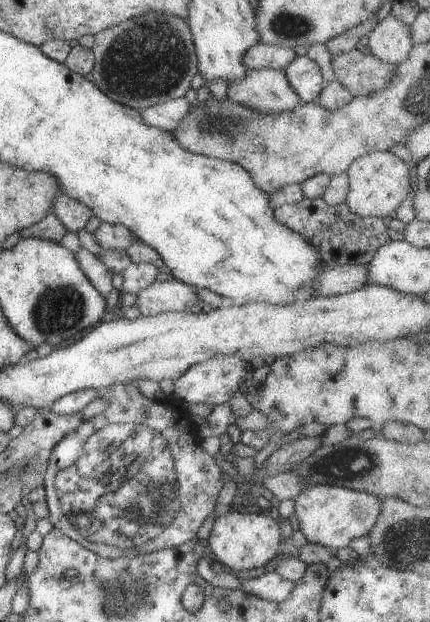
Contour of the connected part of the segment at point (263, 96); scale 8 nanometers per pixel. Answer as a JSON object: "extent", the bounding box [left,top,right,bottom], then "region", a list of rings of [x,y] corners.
{"extent":[227,68,303,114],"region":[[[248,68],[243,80],[229,84],[227,94],[235,104],[261,114],[281,114],[303,104],[291,88],[284,70]]]}

